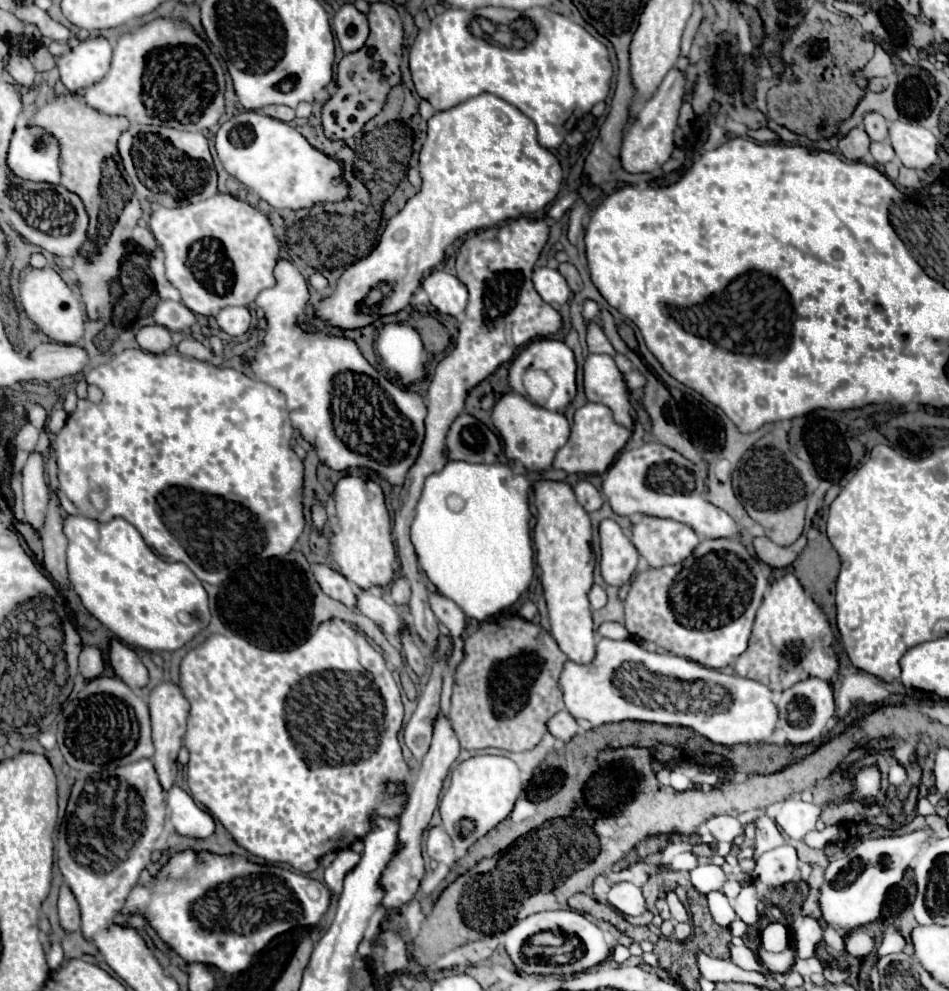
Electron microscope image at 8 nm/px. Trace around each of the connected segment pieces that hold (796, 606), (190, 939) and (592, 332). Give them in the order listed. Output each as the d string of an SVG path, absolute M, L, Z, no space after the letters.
M786 572L770 586L764 598L746 652L734 666L738 676L756 680L774 692L782 692L806 678L832 682L838 674L838 656L834 652L834 632L824 610L808 596L792 572Z
M180 852L148 888L136 886L130 892L122 914L140 910L160 938L186 962L210 964L230 974L242 972L254 954L288 930L288 920L296 926L318 926L332 896L334 892L324 882L286 868L254 864L240 856Z
M590 320L590 322L588 322L588 350L590 350L592 354L600 352L600 354L608 354L608 356L612 356L612 358L616 356L612 344L610 344L608 338L604 336L604 332L602 332L602 328L598 326L596 320Z

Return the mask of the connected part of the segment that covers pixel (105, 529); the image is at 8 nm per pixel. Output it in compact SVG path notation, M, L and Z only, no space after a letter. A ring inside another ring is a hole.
M66 516L64 534L68 536L68 578L76 594L80 596L86 610L94 618L98 618L120 642L132 648L144 648L152 652L172 652L188 644L198 632L202 632L210 624L208 594L202 582L186 564L166 562L156 556L130 522L114 518L102 524L84 516ZM180 612L186 612L190 616L190 622L180 622Z

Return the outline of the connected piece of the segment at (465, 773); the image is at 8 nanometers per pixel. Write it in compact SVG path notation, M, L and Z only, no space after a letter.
M482 754L482 756L472 756L460 762L454 768L450 786L440 800L442 828L450 836L454 848L468 850L476 840L488 834L504 818L508 818L522 790L524 790L524 784L522 784L520 768L510 758Z

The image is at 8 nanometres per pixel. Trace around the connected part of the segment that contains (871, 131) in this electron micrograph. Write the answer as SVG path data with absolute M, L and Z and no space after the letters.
M868 112L868 114L864 114L862 124L864 124L864 130L870 136L870 140L874 140L874 142L886 140L888 122L884 120L884 116L880 116L878 112Z

